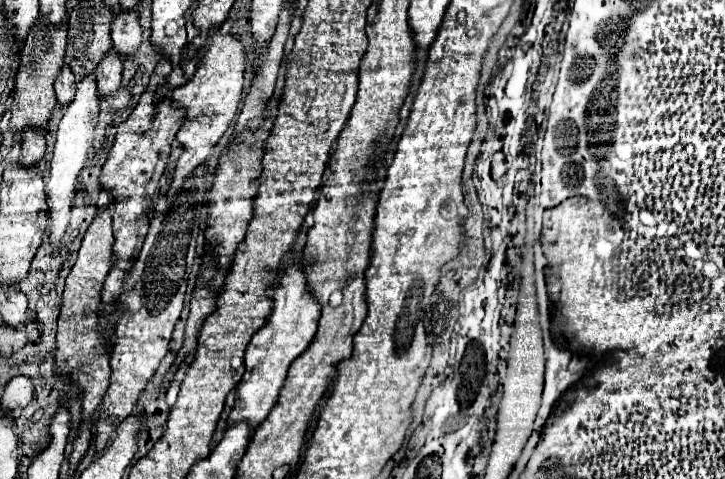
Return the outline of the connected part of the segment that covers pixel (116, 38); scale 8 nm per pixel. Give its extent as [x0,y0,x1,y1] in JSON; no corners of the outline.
[112,11,142,57]

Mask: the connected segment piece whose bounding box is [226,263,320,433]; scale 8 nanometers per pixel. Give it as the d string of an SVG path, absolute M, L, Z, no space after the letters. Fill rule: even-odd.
M288 263L288 267L280 273L278 287L270 287L268 293L274 301L274 309L268 317L268 323L254 333L252 341L246 347L244 355L246 371L240 385L236 387L236 403L226 421L226 427L236 423L248 423L252 433L266 419L274 401L278 399L290 363L296 357L300 357L314 339L320 313L318 301L314 301L314 297L310 297L308 293L306 279L302 273L302 263Z

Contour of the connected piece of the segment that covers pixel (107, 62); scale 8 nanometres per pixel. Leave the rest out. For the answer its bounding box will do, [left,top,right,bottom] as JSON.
[96,51,122,97]

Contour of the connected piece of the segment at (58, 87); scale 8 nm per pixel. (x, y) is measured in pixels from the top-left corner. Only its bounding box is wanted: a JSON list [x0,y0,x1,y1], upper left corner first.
[54,69,76,107]

